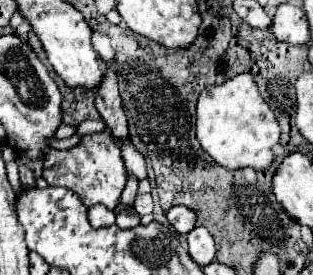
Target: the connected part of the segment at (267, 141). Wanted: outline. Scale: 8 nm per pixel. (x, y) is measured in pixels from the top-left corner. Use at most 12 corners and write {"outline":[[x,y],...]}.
{"outline":[[249,73],[197,99],[197,141],[265,169],[281,129]]}

